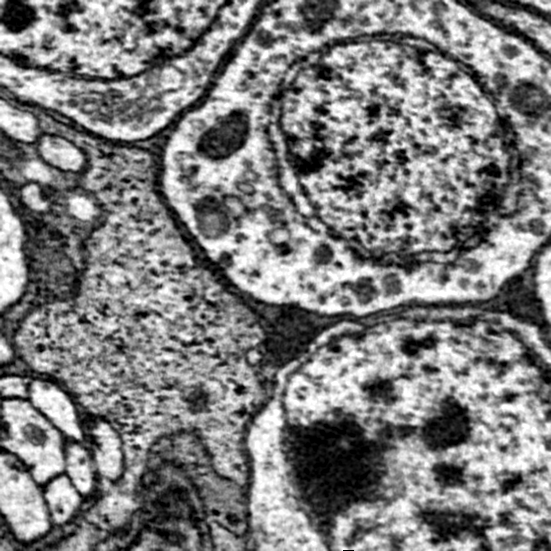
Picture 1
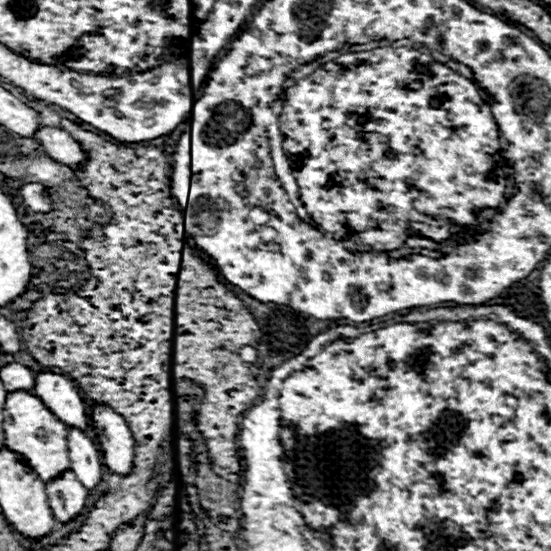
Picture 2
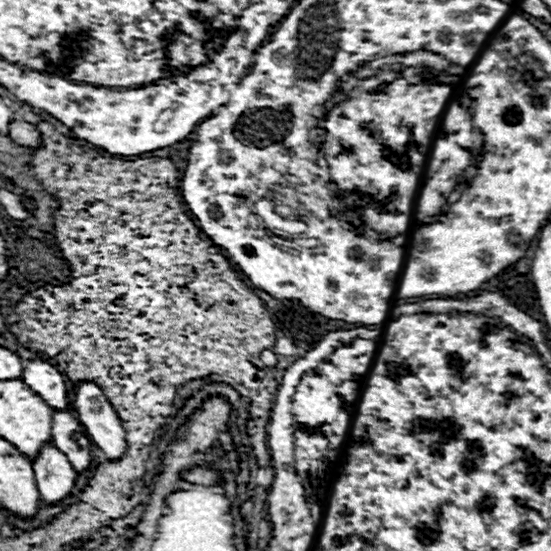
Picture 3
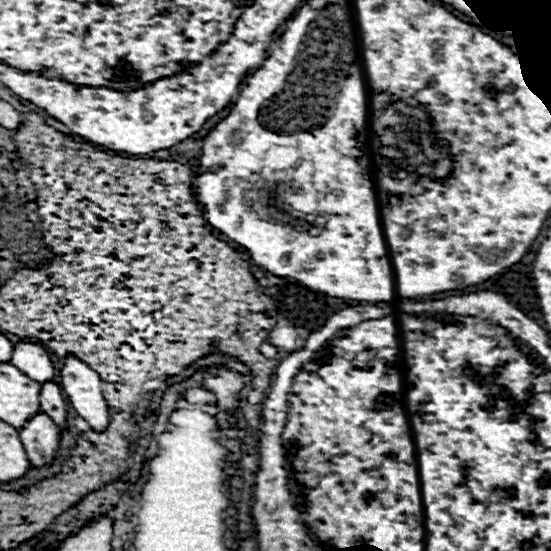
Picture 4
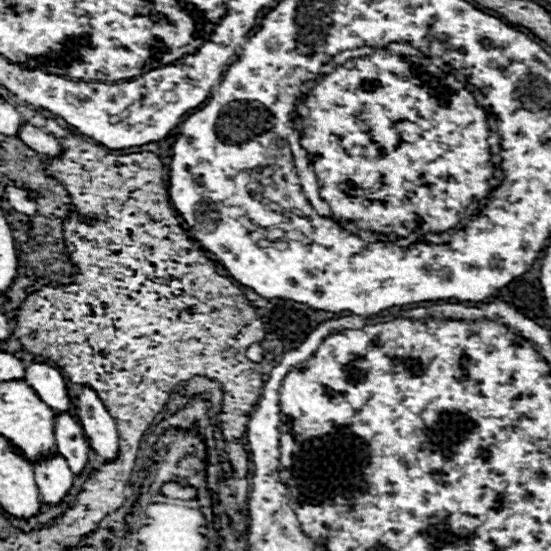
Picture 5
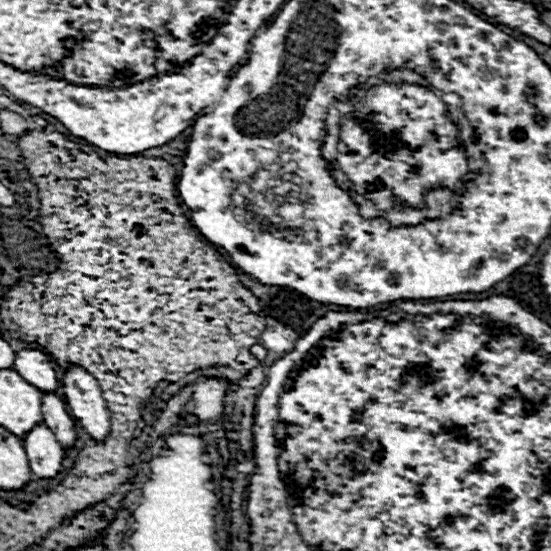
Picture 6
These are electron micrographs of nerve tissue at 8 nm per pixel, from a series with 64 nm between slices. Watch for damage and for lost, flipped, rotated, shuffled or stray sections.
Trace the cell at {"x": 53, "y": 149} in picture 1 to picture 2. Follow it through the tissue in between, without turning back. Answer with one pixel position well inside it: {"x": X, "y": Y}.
{"x": 60, "y": 145}

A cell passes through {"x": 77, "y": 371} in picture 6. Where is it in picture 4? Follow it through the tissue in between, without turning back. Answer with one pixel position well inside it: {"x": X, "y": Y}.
{"x": 82, "y": 387}

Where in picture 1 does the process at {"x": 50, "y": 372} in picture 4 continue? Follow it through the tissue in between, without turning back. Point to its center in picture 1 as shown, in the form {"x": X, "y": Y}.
{"x": 49, "y": 398}

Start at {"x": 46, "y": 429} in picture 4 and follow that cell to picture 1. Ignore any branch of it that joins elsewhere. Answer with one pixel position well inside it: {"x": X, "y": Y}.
{"x": 63, "y": 500}

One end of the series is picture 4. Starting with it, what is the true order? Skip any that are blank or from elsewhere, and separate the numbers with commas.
4, 6, 3, 5, 2, 1

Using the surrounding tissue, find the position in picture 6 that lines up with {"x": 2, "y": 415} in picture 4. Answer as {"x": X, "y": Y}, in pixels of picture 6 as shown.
{"x": 0, "y": 415}

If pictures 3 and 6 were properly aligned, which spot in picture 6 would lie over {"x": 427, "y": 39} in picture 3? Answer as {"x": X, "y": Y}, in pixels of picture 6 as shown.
{"x": 413, "y": 43}

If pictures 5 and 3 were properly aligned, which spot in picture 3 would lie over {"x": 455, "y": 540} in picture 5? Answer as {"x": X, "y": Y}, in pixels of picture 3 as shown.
{"x": 442, "y": 538}

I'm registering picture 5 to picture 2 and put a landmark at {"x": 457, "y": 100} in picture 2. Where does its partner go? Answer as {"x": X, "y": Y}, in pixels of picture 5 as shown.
{"x": 461, "y": 96}

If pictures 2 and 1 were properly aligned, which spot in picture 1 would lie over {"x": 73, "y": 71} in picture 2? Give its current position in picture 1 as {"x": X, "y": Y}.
{"x": 64, "y": 79}

